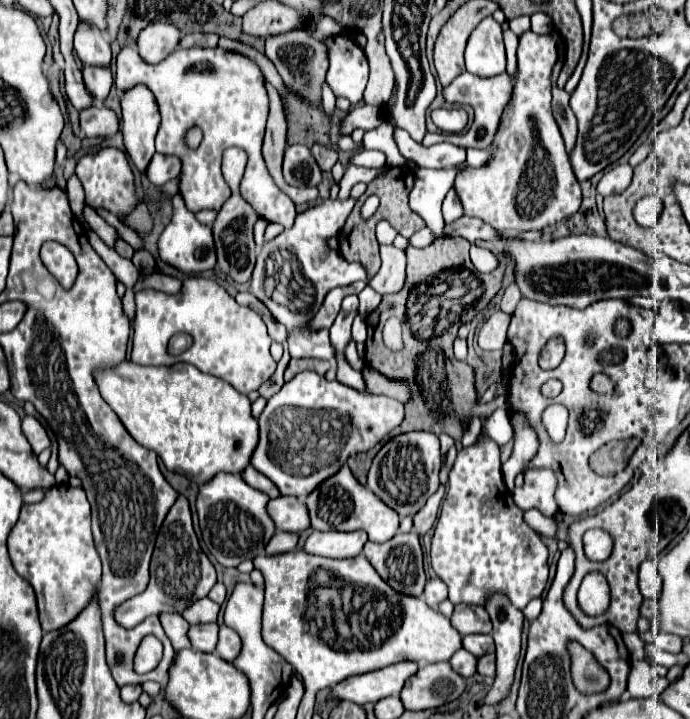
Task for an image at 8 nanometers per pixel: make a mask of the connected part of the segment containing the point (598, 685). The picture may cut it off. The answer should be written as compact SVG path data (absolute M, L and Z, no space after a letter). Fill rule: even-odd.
M571 644L569 652L571 652L571 660L573 660L573 664L571 664L573 682L581 692L585 692L585 694L601 692L609 686L609 676L595 662L591 652L585 652L585 648L581 648L577 644Z

